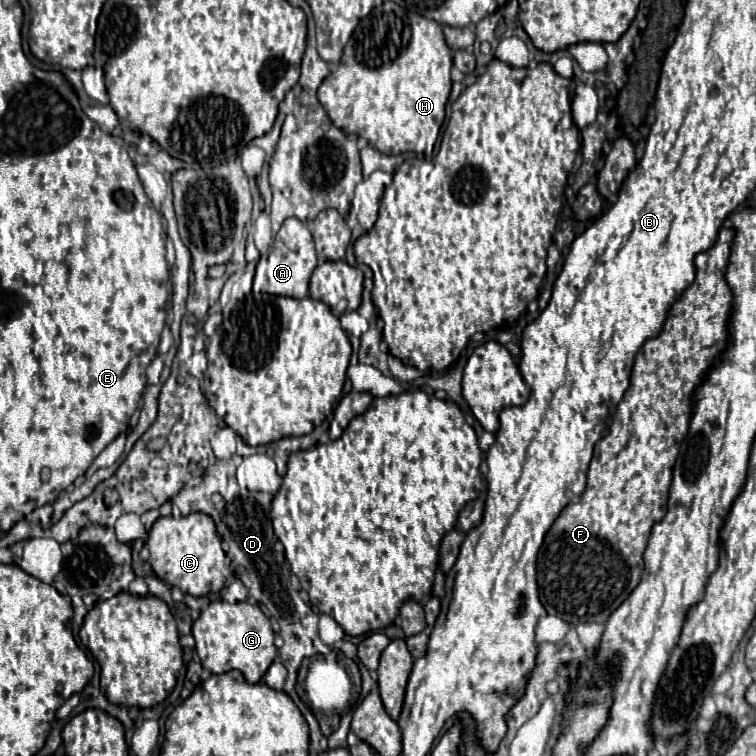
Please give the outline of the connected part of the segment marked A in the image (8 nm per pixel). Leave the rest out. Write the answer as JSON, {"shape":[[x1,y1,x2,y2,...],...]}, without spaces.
{"shape":[[295,217,285,219,281,225,271,249,260,258,255,269,253,278,252,292,267,293,270,295,279,295,295,297,295,299,305,299,309,295,309,277,313,269,317,266,317,255,311,231,303,221,297,221]]}

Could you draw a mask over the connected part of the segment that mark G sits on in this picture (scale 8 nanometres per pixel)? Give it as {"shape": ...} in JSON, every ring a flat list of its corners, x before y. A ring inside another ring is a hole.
{"shape":[[211,601,207,609,201,611,199,619,193,621,193,637,195,649,201,659,201,665,211,673,225,673,237,669,249,683,259,683,273,659,277,657,275,633,259,609,259,605,251,605,249,601,227,603,227,601]]}

